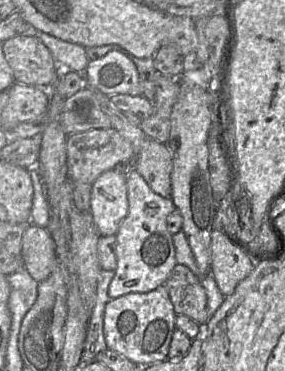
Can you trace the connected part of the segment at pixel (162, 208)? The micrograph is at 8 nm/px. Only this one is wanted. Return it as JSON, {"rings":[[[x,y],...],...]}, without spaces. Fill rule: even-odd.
{"rings":[[[135,169],[126,177],[126,183],[128,213],[116,233],[117,267],[108,288],[110,299],[156,289],[177,264],[172,234],[167,229],[167,217],[175,209],[172,199],[155,193]]]}

